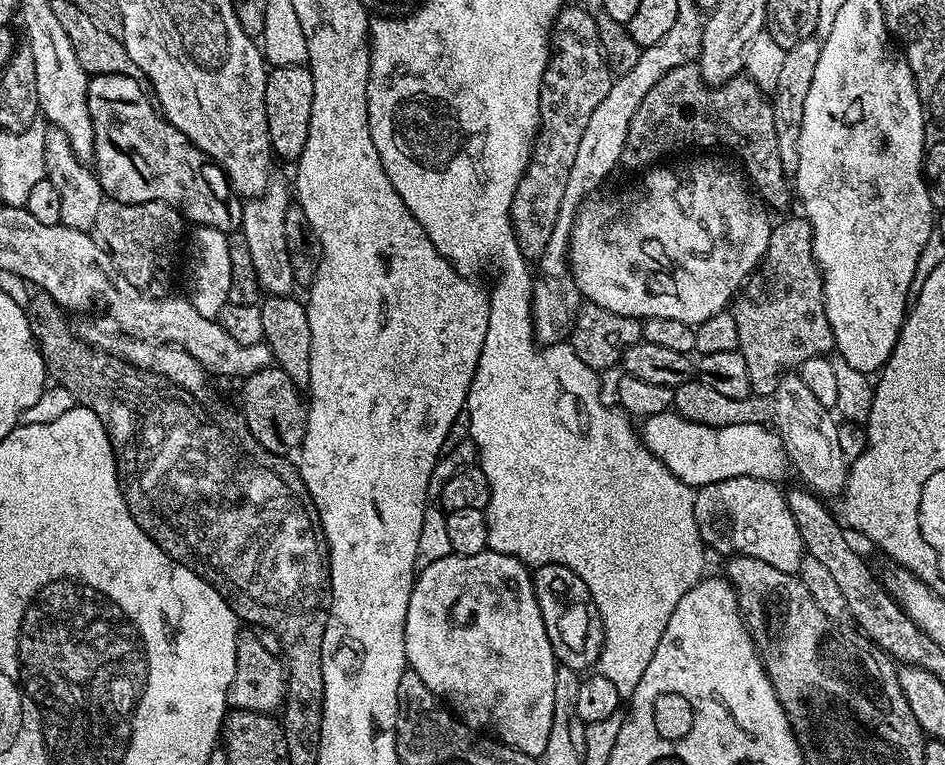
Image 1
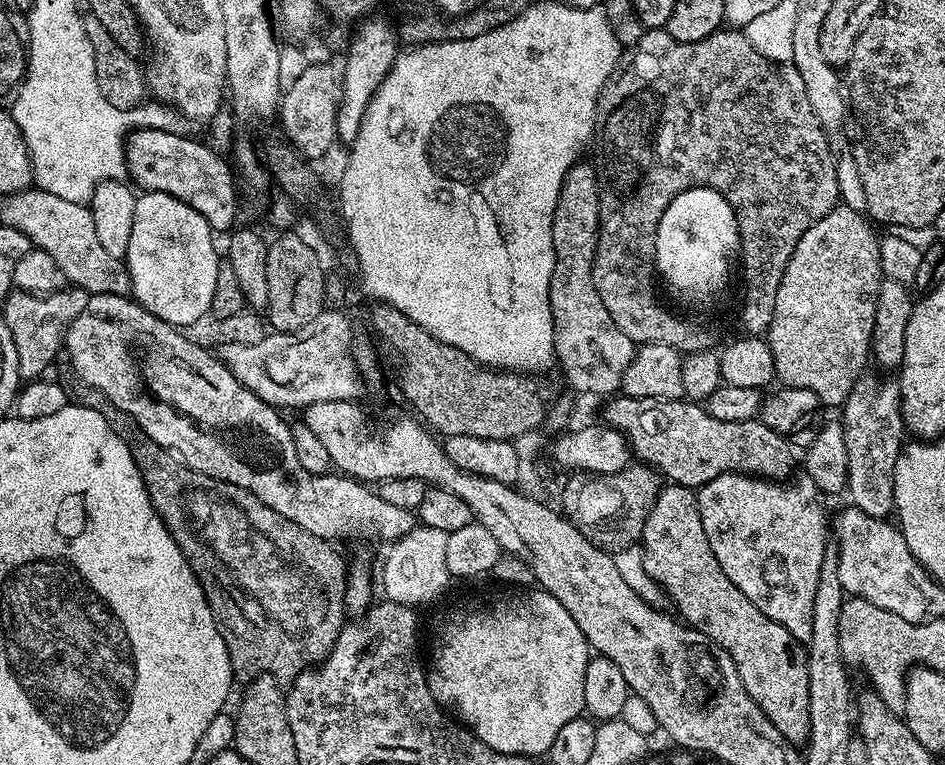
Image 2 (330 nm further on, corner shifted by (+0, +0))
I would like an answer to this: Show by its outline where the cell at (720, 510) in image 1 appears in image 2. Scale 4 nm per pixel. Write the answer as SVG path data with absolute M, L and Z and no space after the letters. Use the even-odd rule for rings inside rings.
M727 472L714 477L709 484L699 489L698 495L702 530L710 542L710 550L714 550L714 558L718 558L718 566L722 566L722 570L726 570L726 578L730 578L730 582L734 582L734 586L738 586L738 590L742 590L742 594L746 594L746 598L750 598L750 602L754 602L754 606L758 606L758 610L762 610L762 614L766 614L766 618L786 626L786 630L790 630L790 634L795 640L807 642L814 630L814 594L818 590L818 572L822 570L824 549L830 544L830 520L828 524L827 518L824 517L823 502L825 503L825 501L822 499L821 493L816 491L814 482L806 474L798 476L787 482L777 482L762 480L759 476L742 476L739 472Z

